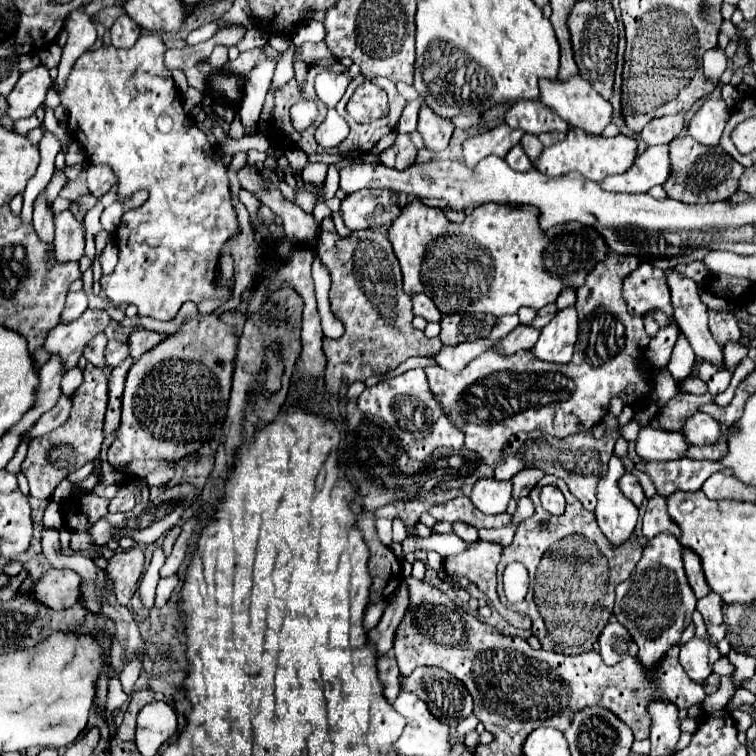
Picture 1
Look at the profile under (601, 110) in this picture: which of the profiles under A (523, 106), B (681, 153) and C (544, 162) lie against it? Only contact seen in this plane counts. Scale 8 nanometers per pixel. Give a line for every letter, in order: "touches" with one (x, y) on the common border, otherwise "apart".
A: touches (554, 112)
B: apart
C: touches (585, 131)

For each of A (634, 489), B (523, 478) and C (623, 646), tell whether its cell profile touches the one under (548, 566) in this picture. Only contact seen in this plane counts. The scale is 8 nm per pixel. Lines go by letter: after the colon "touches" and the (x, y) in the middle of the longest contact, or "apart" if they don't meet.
A: apart
B: touches (536, 484)
C: touches (600, 631)

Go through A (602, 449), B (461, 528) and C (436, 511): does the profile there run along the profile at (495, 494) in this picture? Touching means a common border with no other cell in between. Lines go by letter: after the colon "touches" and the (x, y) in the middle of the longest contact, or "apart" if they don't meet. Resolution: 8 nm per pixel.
A: touches (501, 479)
B: apart
C: touches (482, 511)

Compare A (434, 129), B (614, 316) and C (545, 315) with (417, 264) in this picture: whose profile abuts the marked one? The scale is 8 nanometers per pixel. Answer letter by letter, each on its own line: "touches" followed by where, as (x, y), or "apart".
A: apart
B: touches (592, 269)
C: touches (545, 305)

